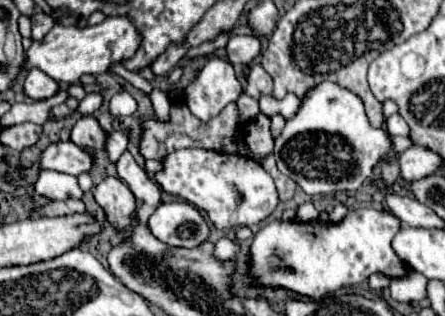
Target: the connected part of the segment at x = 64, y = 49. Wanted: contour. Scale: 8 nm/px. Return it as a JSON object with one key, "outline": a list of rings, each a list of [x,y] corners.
{"outline":[[[107,17],[103,23],[93,27],[55,25],[41,41],[31,43],[31,47],[25,51],[21,69],[41,69],[57,83],[73,85],[79,83],[79,77],[85,73],[101,75],[109,69],[111,63],[131,57],[137,51],[139,43],[141,37],[127,17]]]}

